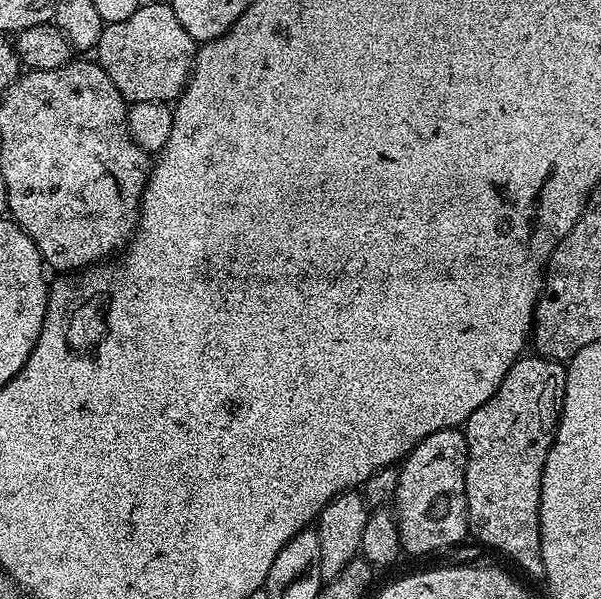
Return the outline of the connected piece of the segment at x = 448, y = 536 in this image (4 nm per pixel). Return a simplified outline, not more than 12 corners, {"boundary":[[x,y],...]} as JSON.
{"boundary":[[430,433],[399,464],[400,546],[469,538],[468,436]]}

